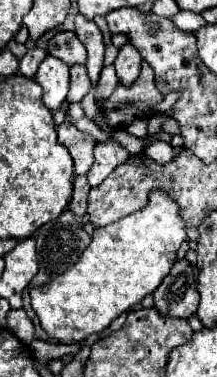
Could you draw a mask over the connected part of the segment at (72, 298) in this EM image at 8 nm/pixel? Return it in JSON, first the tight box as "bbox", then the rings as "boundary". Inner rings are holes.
{"bbox":[31,191,185,343],"boundary":[[[153,191],[147,207],[111,225],[97,227],[89,247],[71,269],[31,289],[31,305],[41,327],[59,343],[77,343],[107,329],[121,313],[159,287],[185,239],[185,223],[177,213],[177,203],[161,191]]]}

